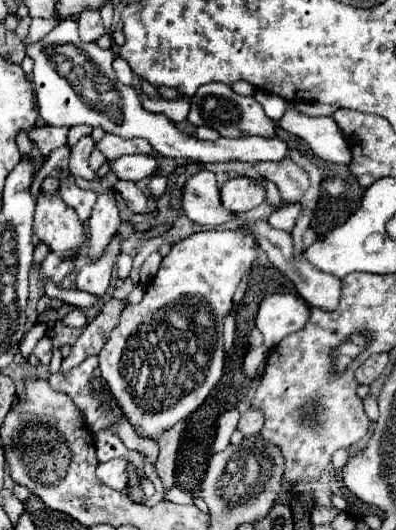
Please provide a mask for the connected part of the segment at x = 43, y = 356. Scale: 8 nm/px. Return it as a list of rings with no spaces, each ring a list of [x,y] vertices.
[[[41,337],[41,341],[37,343],[37,347],[35,347],[33,353],[37,355],[37,359],[43,365],[49,365],[49,361],[51,361],[51,339],[49,337]]]

